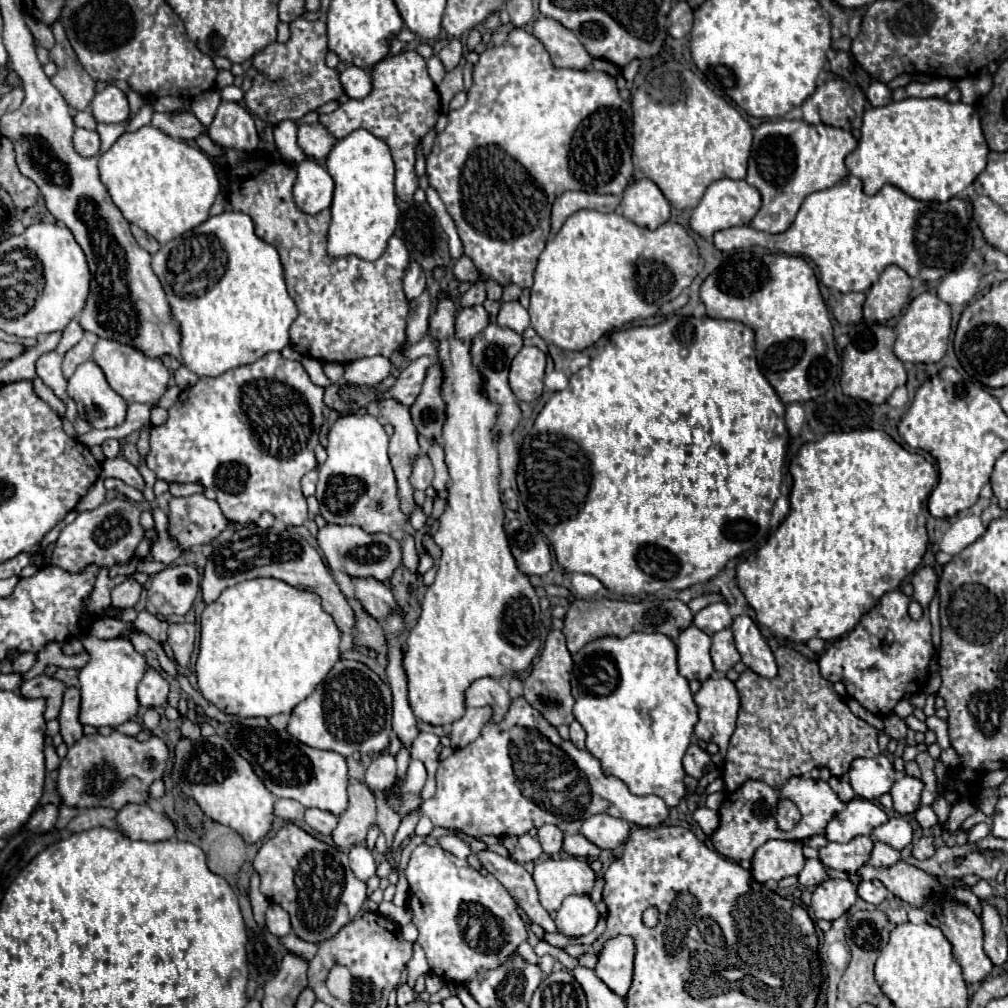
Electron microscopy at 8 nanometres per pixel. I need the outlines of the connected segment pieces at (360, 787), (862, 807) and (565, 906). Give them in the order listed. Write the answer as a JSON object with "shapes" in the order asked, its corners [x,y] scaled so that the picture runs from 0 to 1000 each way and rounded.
{"shapes":[[[[345,778],[345,802],[335,810],[335,819],[329,825],[333,839],[347,841],[359,837],[365,819],[373,815],[371,788],[363,778]]],[[[847,792],[839,798],[835,806],[831,806],[821,817],[817,829],[823,835],[841,835],[843,831],[849,829],[861,829],[871,817],[879,815],[881,810],[879,806],[857,792]]],[[[567,887],[558,895],[550,915],[562,929],[585,927],[593,915],[591,897],[587,895],[585,887]]]]}

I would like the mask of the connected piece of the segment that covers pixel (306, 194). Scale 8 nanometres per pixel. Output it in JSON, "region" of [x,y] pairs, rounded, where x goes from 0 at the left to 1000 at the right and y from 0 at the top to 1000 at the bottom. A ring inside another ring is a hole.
{"region":[[[312,159],[296,163],[296,179],[292,183],[292,200],[304,212],[315,212],[329,202],[331,179],[323,167]]]}

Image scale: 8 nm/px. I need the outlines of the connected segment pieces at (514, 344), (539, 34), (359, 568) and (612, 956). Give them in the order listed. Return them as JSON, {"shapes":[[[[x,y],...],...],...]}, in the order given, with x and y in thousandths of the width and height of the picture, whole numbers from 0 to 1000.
{"shapes":[[[[486,319],[476,331],[472,331],[472,335],[468,337],[468,355],[470,361],[474,363],[474,367],[478,369],[478,373],[482,375],[480,379],[480,389],[486,397],[496,401],[496,411],[494,411],[494,421],[492,421],[492,429],[494,435],[508,429],[512,425],[512,421],[516,419],[516,405],[512,401],[512,395],[504,383],[504,367],[506,367],[506,359],[510,357],[510,353],[516,349],[516,345],[520,343],[520,337],[514,329],[506,327],[506,325],[498,325],[492,319]]],[[[536,16],[528,24],[528,34],[546,52],[550,65],[573,69],[581,69],[587,65],[587,56],[579,50],[573,38],[565,30],[562,30],[556,22]]],[[[323,520],[315,526],[313,536],[329,565],[339,565],[353,573],[373,573],[375,577],[381,577],[399,562],[399,540],[387,530],[365,530],[355,522]]],[[[617,927],[601,933],[593,946],[593,970],[597,970],[597,974],[617,990],[623,986],[629,968],[629,946],[631,938],[627,929]]]]}

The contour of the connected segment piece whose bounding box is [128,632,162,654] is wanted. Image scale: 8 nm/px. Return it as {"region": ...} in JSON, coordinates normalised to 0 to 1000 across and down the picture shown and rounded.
{"region":[[[127,629],[127,633],[131,635],[131,639],[133,639],[133,643],[135,643],[135,647],[137,649],[145,649],[147,645],[157,645],[159,647],[159,639],[155,639],[147,629]]]}

